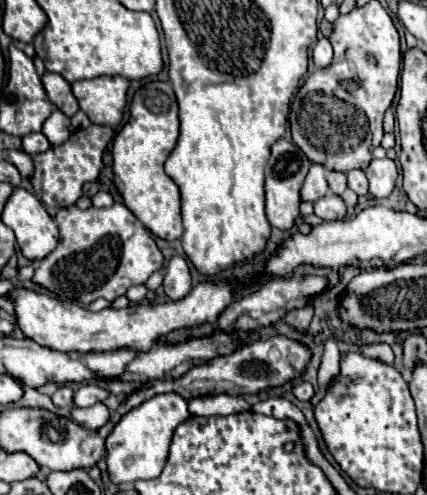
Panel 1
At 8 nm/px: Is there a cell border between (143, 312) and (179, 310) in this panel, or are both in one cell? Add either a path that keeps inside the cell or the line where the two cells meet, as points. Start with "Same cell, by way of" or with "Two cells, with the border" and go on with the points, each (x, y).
Same cell, by way of (161, 312)

